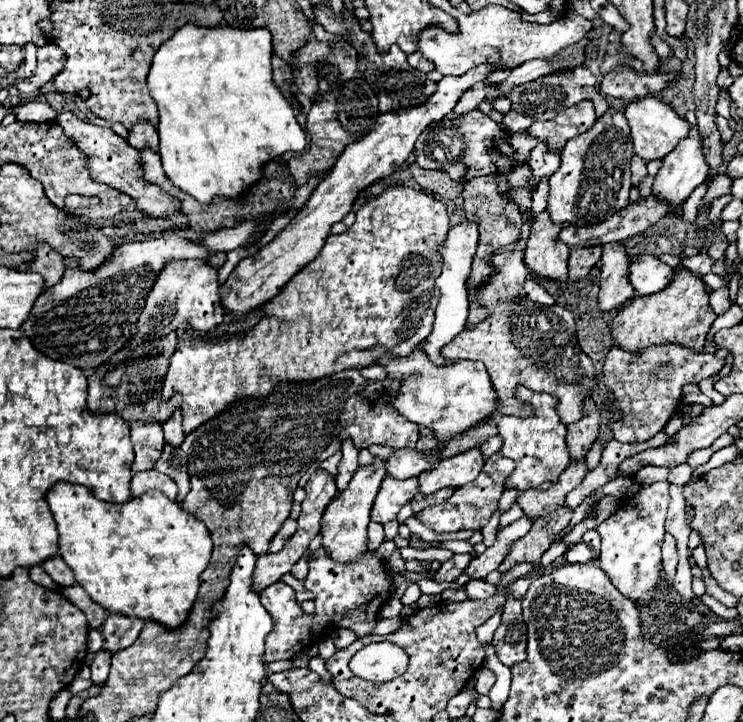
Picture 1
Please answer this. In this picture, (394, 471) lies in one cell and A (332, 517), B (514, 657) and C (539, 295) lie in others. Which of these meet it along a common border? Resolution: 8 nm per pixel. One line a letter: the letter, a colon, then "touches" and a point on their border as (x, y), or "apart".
A: touches (385, 468)
B: apart
C: apart

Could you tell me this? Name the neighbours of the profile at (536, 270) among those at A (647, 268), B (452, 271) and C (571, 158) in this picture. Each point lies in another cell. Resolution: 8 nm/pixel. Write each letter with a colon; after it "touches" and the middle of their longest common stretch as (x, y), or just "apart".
A: apart
B: apart
C: touches (550, 220)

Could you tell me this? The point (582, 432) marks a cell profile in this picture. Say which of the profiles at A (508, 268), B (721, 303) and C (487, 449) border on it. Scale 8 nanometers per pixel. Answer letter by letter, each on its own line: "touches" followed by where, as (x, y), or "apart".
A: touches (583, 412)
B: apart
C: apart

